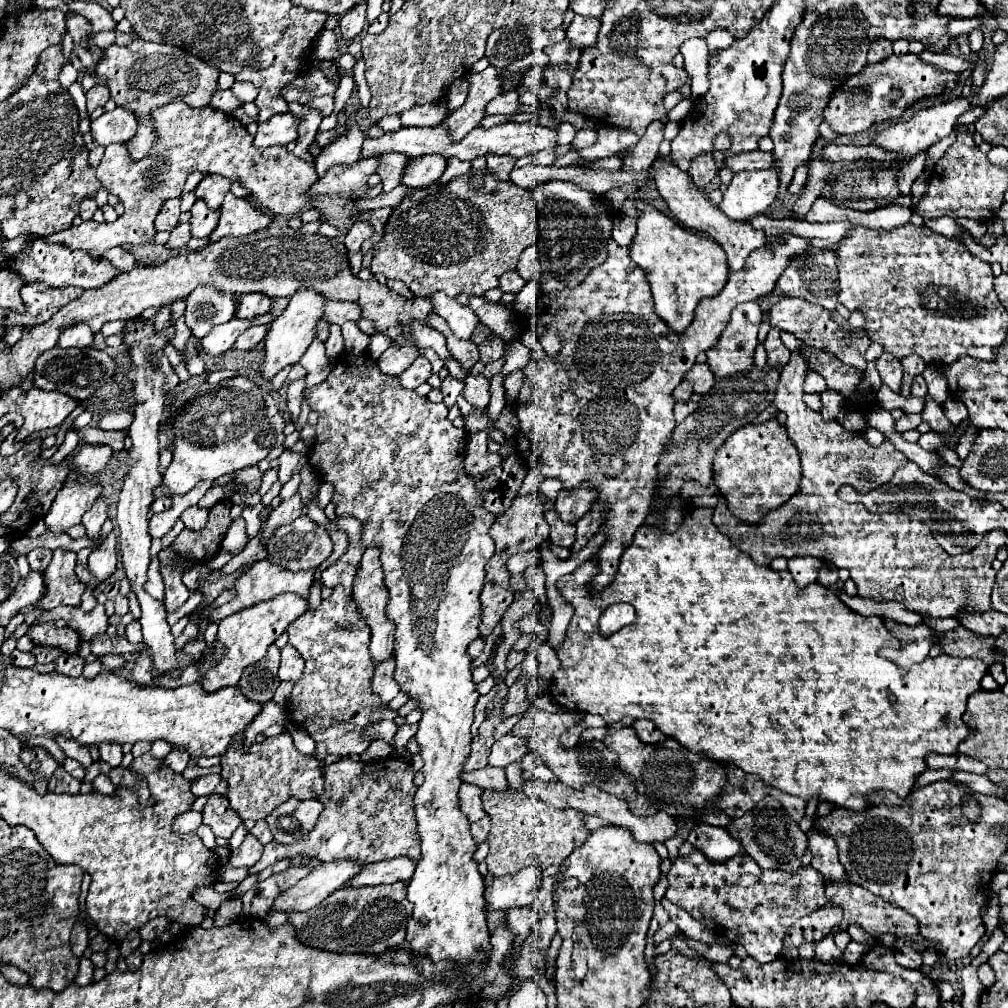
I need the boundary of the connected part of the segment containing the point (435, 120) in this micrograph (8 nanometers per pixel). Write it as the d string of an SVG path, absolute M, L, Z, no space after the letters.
M436 101L436 103L424 103L424 105L414 105L408 111L400 115L404 127L436 127L444 123L444 119L450 115L450 109L446 103Z

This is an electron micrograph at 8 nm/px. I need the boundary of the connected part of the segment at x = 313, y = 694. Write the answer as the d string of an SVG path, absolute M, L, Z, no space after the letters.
M334 587L334 593L320 603L318 609L306 611L294 623L288 625L290 645L304 659L302 679L294 683L288 713L294 723L304 727L316 741L314 757L324 761L328 755L350 757L360 755L374 741L364 737L366 729L382 721L380 707L388 707L372 691L372 675L376 663L370 657L370 631L360 617L358 605L352 597L346 597L344 587Z

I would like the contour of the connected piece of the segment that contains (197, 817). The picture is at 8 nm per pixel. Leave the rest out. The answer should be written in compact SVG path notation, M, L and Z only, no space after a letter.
M188 811L174 819L172 829L178 833L190 833L190 831L196 831L200 825L202 825L202 815L196 811Z

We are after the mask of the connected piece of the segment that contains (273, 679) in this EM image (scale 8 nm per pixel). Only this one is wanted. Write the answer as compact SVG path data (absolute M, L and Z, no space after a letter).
M272 645L268 655L260 659L260 663L248 665L240 679L242 693L256 703L268 703L274 697L274 691L280 685L278 679L278 665L280 665L280 649Z

